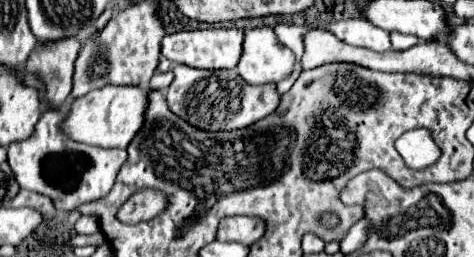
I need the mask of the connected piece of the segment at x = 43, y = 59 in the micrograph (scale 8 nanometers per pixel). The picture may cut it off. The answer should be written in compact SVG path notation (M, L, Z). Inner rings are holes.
M62 38L60 42L36 46L28 58L28 70L36 72L46 84L46 92L40 94L40 100L50 102L52 108L60 108L72 90L74 60L78 50L78 38Z

